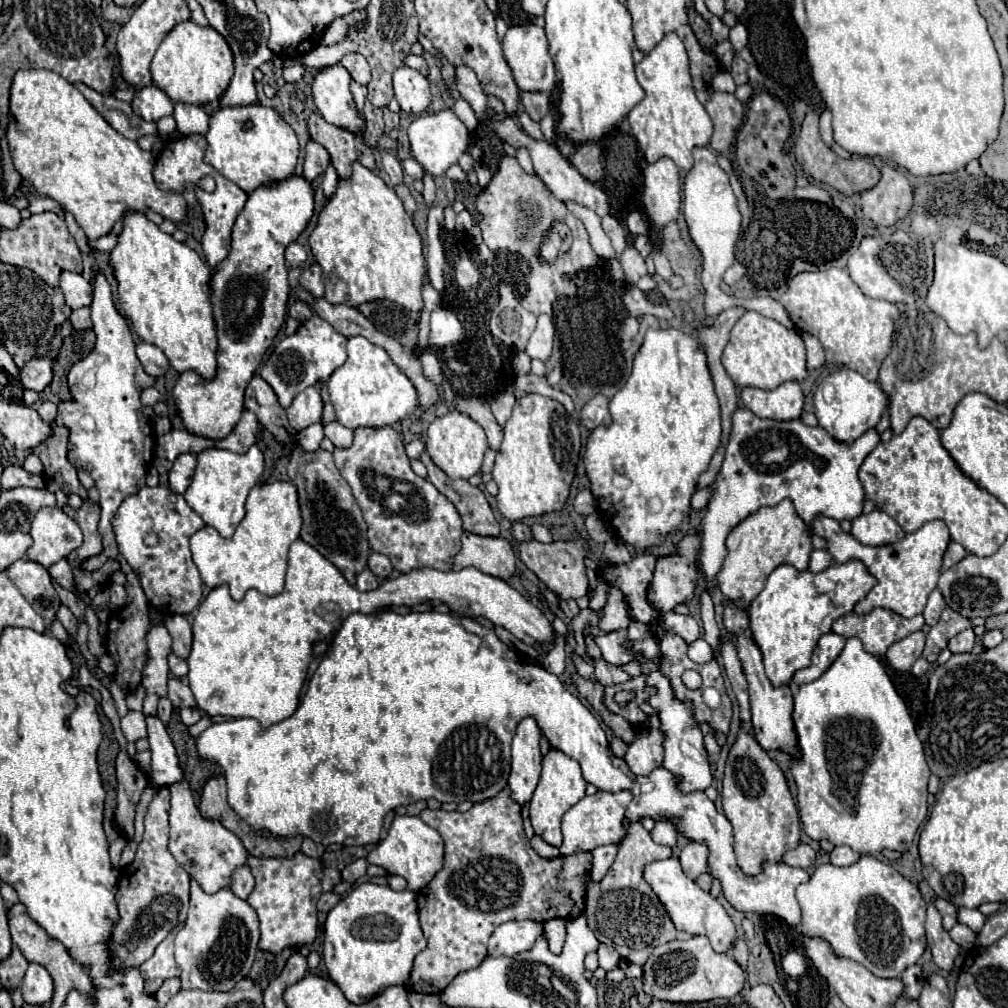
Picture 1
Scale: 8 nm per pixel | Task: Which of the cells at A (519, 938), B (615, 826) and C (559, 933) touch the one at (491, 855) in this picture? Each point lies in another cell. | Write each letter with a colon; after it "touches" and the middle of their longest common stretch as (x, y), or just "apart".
A: touches (505, 922)
B: touches (575, 852)
C: touches (554, 918)

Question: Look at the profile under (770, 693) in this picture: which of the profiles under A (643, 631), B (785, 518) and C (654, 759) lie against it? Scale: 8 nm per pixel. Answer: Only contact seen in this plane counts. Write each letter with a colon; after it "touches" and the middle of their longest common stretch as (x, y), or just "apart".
A: apart
B: touches (737, 606)
C: apart

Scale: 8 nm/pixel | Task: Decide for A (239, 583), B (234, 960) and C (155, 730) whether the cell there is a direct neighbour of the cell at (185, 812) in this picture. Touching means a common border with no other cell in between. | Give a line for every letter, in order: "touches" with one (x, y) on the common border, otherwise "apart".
A: apart
B: touches (205, 891)
C: touches (175, 781)

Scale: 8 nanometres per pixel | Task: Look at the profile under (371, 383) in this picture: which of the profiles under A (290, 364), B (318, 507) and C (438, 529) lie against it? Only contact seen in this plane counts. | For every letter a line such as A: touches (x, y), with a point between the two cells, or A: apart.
A: touches (343, 363)
B: apart
C: touches (374, 427)

